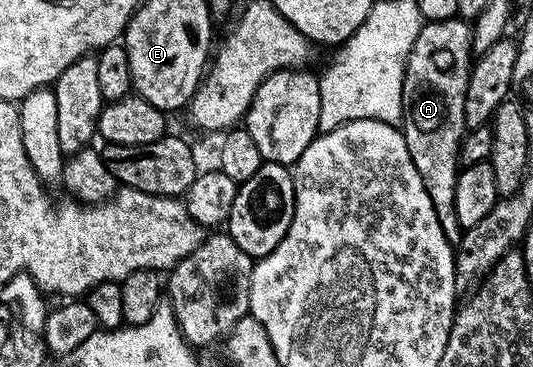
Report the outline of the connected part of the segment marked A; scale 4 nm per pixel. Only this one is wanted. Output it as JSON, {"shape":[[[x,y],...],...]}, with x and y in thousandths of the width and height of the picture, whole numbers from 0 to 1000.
{"shape":[[[803,63],[790,104],[782,104],[782,125],[775,125],[775,147],[767,147],[756,204],[752,346],[760,398],[767,398],[767,431],[775,431],[775,452],[782,452],[790,507],[797,507],[797,529],[805,529],[805,561],[812,561],[820,616],[827,616],[827,643],[850,703],[859,700],[878,627],[857,583],[857,529],[872,455],[872,403],[859,343],[872,215],[871,101],[871,79],[859,63]]]}

